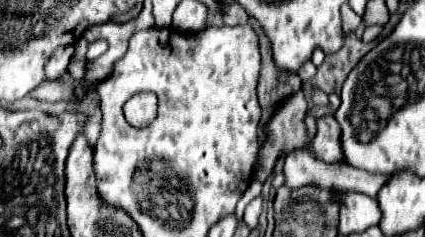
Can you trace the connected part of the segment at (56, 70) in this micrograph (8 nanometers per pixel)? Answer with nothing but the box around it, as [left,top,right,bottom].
[47,45,73,77]

